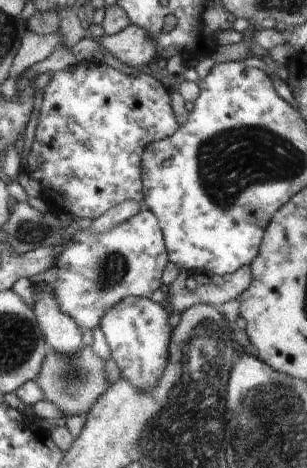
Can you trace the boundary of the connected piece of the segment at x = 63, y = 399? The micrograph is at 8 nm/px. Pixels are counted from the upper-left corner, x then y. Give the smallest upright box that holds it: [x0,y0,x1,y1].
[35,345,111,417]

